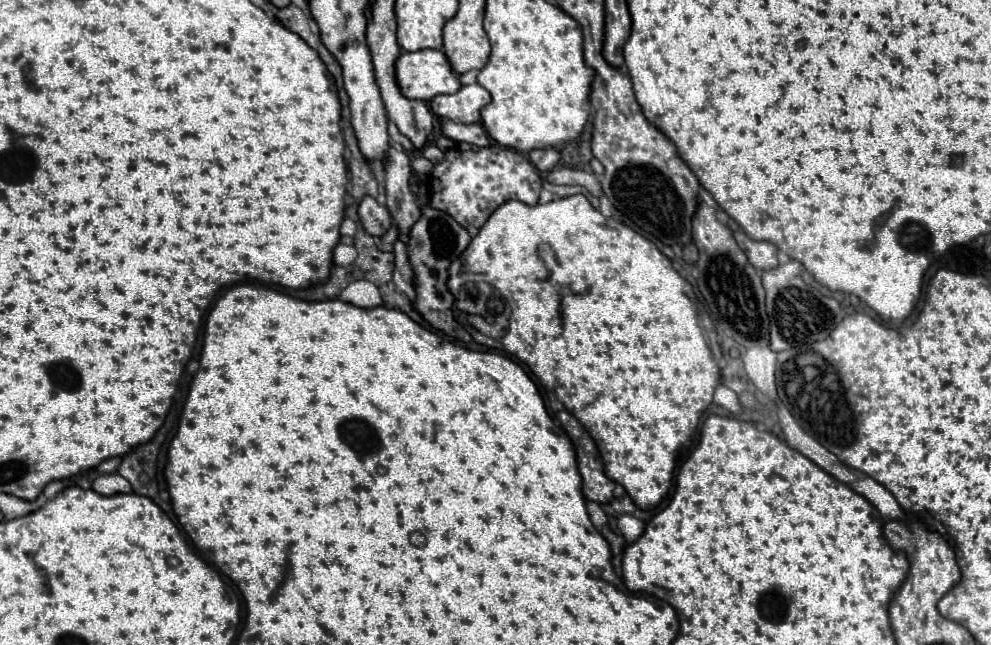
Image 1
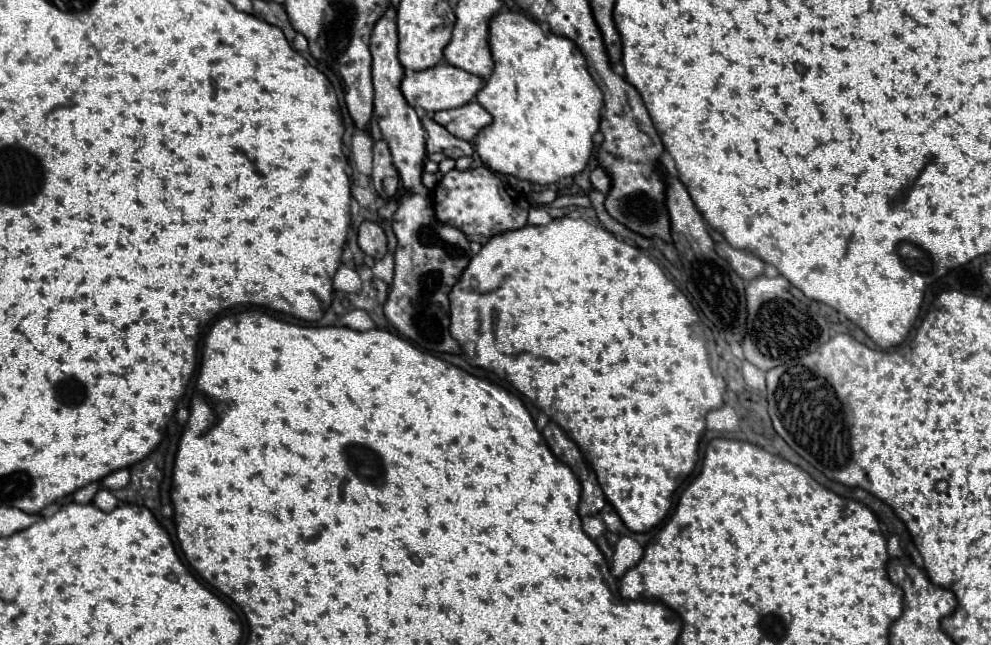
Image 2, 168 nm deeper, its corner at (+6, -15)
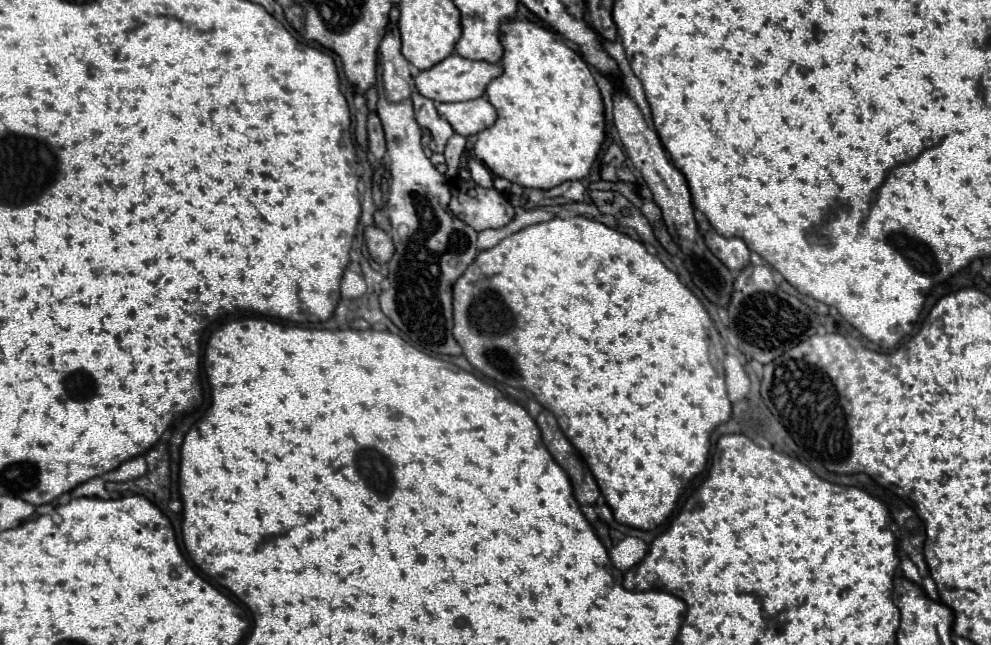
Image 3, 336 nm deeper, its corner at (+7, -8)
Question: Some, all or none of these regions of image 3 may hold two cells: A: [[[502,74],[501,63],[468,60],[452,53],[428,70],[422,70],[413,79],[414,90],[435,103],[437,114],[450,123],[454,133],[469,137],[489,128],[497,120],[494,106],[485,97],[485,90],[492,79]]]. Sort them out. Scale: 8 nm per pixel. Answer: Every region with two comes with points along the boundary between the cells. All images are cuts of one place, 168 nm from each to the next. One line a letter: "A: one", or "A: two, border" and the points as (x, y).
A: two, border (484, 95), (461, 101), (435, 103)

